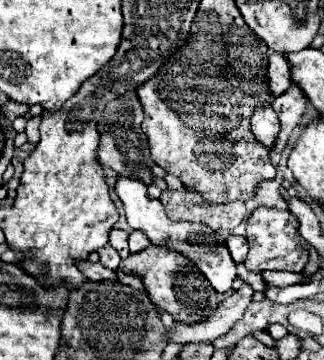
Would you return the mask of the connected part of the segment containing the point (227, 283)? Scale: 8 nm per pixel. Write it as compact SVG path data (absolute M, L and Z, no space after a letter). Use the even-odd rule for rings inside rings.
M117 176L117 184L115 184L115 194L119 196L119 200L125 206L125 214L127 214L127 222L133 230L143 230L151 244L155 246L169 246L177 252L181 252L183 256L187 256L193 264L197 264L197 268L205 274L205 278L211 282L211 286L217 292L227 292L231 290L233 280L237 278L237 266L229 256L229 250L225 246L225 240L219 232L211 230L205 224L197 224L197 222L171 222L167 218L167 214L163 212L163 206L159 200L147 196L147 186L141 180L129 178L129 176Z

